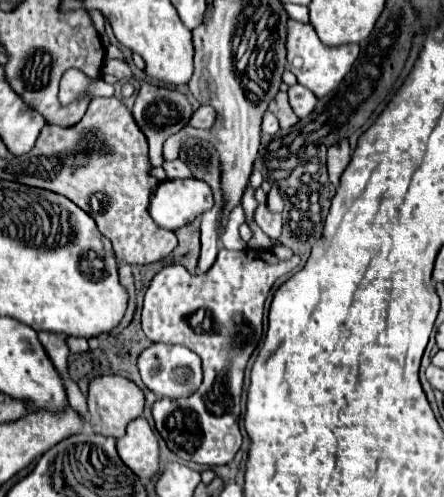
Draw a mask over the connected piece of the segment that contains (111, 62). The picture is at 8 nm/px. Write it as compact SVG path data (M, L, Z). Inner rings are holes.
M105 59L103 73L115 76L119 80L131 80L134 77L131 69L129 69L129 65L125 61L119 61L119 59Z

